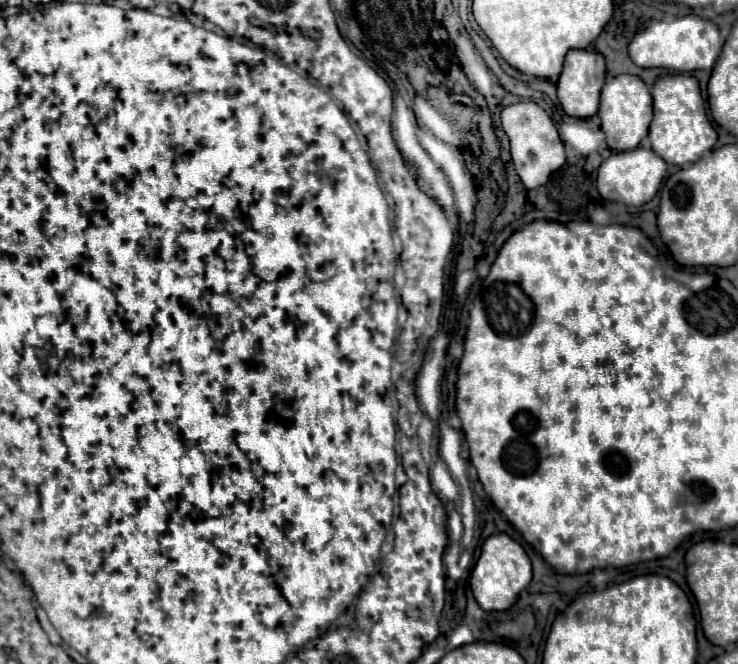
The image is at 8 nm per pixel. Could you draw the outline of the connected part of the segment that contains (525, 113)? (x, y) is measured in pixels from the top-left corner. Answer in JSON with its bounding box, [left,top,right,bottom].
[501,102,565,188]

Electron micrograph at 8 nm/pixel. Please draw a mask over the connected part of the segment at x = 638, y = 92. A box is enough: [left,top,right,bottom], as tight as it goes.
[599,74,653,150]

